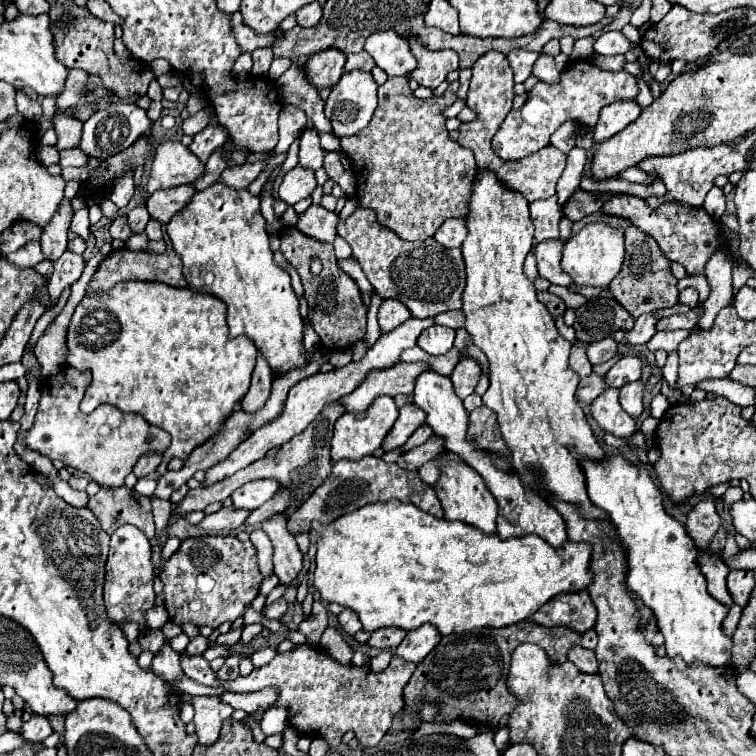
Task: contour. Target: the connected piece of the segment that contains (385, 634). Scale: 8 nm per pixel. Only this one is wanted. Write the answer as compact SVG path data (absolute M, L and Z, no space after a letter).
M382 627L378 631L372 633L368 645L370 647L380 647L380 649L394 649L400 645L400 641L404 639L406 631L398 629L398 627Z

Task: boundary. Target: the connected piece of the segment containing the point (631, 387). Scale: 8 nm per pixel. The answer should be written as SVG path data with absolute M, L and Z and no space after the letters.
M642 381L628 383L626 387L620 389L620 405L630 417L640 417L642 415L642 411L644 411L642 393L644 393L644 383Z

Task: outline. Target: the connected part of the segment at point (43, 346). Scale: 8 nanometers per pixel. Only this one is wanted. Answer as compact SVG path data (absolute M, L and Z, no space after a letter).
M98 251L88 263L86 263L86 269L82 273L82 277L72 285L72 293L70 293L70 299L66 301L64 309L60 311L60 315L46 327L46 331L42 333L42 337L38 339L36 347L34 347L34 353L42 365L42 377L46 375L54 375L58 373L64 365L66 365L66 355L68 355L68 347L66 347L66 329L68 329L68 323L70 323L70 317L76 309L76 305L82 301L84 293L86 293L86 285L88 281L92 279L94 271L98 269L100 261L104 259L106 255L102 251Z

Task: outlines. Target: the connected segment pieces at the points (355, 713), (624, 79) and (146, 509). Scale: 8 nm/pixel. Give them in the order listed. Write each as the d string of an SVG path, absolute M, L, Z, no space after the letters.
M308 643L296 645L296 649L286 653L278 653L268 665L254 669L246 677L240 675L232 681L218 679L216 671L202 655L186 657L182 653L180 661L184 673L192 681L208 687L224 687L234 693L250 693L264 687L278 689L278 699L272 707L286 707L288 725L300 735L324 739L330 751L338 749L340 739L346 731L354 731L362 747L374 747L388 731L394 715L402 711L402 689L416 669L414 663L392 657L390 665L384 671L374 673L370 665L342 665L324 649L310 647Z
M576 61L570 69L562 71L562 83L536 83L528 91L528 99L520 109L512 109L504 119L502 127L494 135L494 151L502 159L522 159L550 143L550 135L568 119L574 119L586 127L594 127L604 105L618 99L634 99L638 95L638 85L634 75L626 71L602 71L590 61Z
M128 487L100 489L88 503L90 511L98 515L102 529L114 533L120 525L136 525L148 539L154 539L154 517L150 499Z

